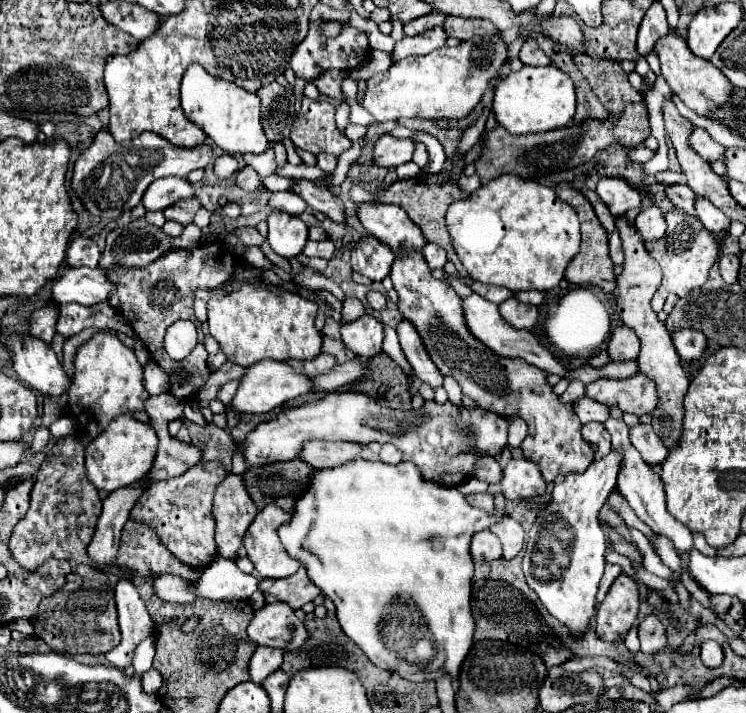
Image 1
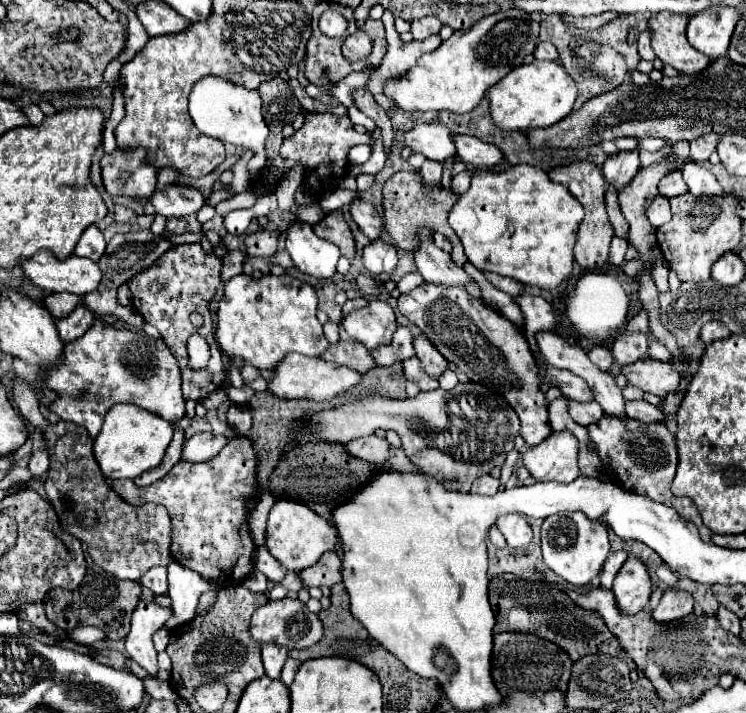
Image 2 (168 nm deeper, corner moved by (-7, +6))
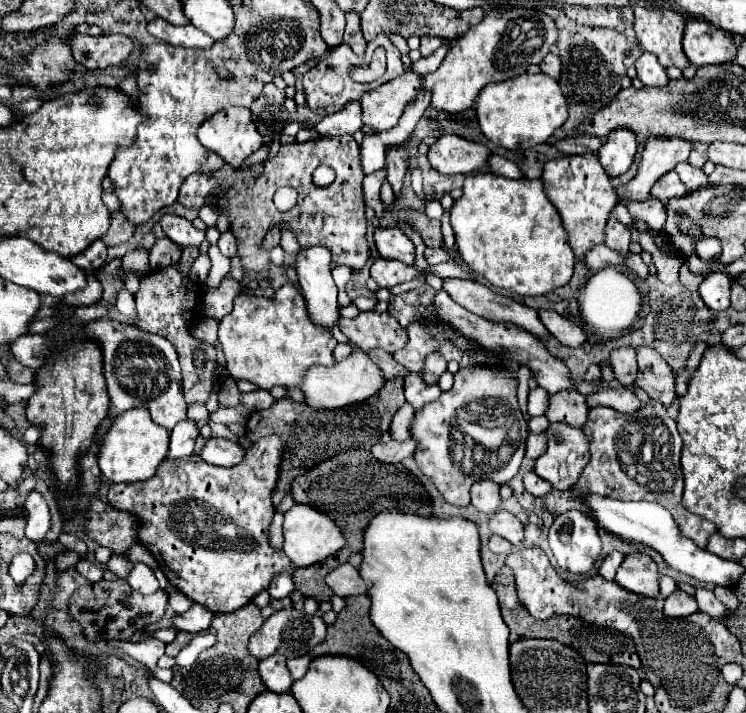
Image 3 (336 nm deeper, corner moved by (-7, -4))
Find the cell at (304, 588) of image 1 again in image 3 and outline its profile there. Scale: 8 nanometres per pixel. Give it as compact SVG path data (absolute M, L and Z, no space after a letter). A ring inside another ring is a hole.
M343 563L337 569L333 569L327 575L327 585L333 589L335 595L339 597L349 597L349 595L367 595L367 585L359 575L359 569Z

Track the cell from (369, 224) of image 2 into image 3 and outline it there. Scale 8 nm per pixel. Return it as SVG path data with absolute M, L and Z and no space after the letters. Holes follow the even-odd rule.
M381 227L375 231L375 245L383 259L397 259L409 265L415 263L415 245L395 227Z

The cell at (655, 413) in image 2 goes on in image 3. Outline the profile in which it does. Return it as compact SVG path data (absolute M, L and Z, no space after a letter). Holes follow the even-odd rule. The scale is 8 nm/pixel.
M601 387L595 393L589 393L585 397L585 401L587 401L587 407L607 405L607 407L613 407L615 411L621 411L621 413L631 413L631 411L637 411L641 407L635 393L631 389L625 389L625 387L619 387L619 389Z

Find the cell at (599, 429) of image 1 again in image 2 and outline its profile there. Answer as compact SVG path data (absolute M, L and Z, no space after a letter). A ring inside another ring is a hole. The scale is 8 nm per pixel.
M571 401L569 413L571 413L571 419L573 419L575 423L583 425L583 427L589 427L589 425L601 421L601 417L603 417L603 409L599 409L599 405L597 405L595 401L591 401L591 403L587 403L587 405Z

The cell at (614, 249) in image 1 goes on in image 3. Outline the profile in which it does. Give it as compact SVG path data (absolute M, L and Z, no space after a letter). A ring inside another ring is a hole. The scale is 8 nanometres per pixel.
M595 245L585 253L585 265L593 271L599 271L603 267L619 267L623 265L623 257L615 255L607 245Z

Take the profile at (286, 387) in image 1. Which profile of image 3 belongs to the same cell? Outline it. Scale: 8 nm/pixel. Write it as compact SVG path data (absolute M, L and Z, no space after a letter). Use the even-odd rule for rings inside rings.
M355 349L349 357L335 363L333 367L311 367L305 373L301 389L307 397L307 405L321 409L341 409L373 397L385 383L387 379L383 377L383 371L377 367L377 363L367 353Z

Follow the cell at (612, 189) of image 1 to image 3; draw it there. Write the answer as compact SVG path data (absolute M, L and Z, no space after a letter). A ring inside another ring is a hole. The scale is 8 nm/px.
M619 127L613 129L599 147L599 161L605 167L607 175L615 179L617 175L625 173L631 167L635 151L637 151L637 135L631 129Z

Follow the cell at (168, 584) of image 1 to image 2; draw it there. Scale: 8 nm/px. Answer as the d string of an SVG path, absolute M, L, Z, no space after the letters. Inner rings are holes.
M155 567L155 569L149 569L141 581L139 581L143 587L151 589L153 593L161 595L161 593L167 593L167 567Z

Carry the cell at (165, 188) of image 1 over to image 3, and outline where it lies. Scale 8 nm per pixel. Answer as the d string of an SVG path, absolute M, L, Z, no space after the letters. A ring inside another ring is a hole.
M163 215L161 217L161 227L165 235L181 249L185 247L199 247L205 241L205 233L197 231L191 221L177 217L177 215Z

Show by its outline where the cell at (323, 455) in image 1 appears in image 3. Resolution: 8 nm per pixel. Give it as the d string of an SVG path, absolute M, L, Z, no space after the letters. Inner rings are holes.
M389 441L389 443L377 443L375 447L371 447L371 453L375 459L379 459L381 463L399 463L405 457L411 457L415 453L417 441Z

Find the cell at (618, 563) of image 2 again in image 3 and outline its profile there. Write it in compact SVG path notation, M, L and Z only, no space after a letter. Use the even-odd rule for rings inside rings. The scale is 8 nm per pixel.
M619 551L609 553L609 555L601 561L601 565L599 565L599 575L605 577L605 579L609 579L609 581L613 581L613 579L615 579L615 573L617 573L621 561L623 561L623 557L625 557L625 555L619 553Z

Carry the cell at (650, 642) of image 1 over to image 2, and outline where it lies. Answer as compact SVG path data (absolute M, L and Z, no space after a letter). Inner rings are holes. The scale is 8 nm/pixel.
M669 589L663 593L657 609L653 611L653 619L657 623L671 623L671 621L683 619L691 611L693 611L691 593L687 593L683 589Z

